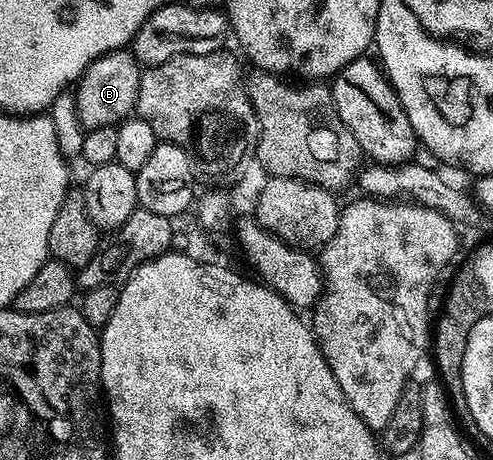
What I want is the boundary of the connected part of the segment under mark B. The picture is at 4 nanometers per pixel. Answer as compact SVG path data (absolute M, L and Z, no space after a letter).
M117 49L96 59L82 72L73 90L78 122L83 130L96 127L117 126L135 112L140 91L140 79L144 69L139 65L133 52Z

